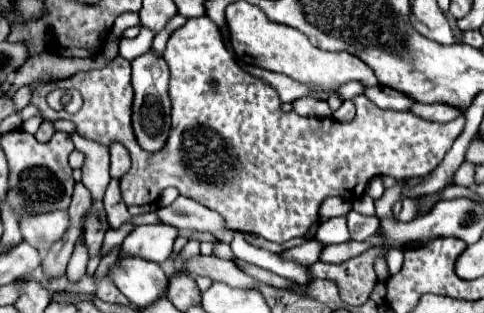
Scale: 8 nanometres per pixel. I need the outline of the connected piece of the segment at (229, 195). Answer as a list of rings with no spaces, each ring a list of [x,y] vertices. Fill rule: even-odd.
[[[208,17],[188,19],[184,27],[180,27],[178,31],[172,33],[172,37],[168,39],[168,45],[166,45],[166,63],[168,63],[168,67],[170,67],[172,127],[170,127],[170,141],[166,143],[166,147],[164,147],[162,151],[158,151],[158,153],[154,153],[154,155],[142,151],[140,145],[134,141],[134,131],[131,123],[134,99],[134,89],[131,83],[131,63],[126,59],[122,59],[122,57],[114,57],[114,59],[110,61],[110,65],[104,67],[104,69],[80,71],[80,73],[76,73],[76,75],[72,75],[72,77],[68,77],[68,79],[62,79],[62,81],[48,81],[48,83],[44,83],[44,85],[36,85],[36,87],[34,87],[34,93],[32,93],[32,103],[34,103],[34,105],[42,111],[42,115],[44,115],[46,119],[50,119],[50,121],[54,121],[54,119],[70,119],[72,123],[76,123],[76,133],[78,133],[80,137],[84,137],[84,139],[96,141],[96,143],[100,143],[100,145],[104,145],[104,147],[110,147],[112,143],[122,143],[122,145],[128,149],[128,153],[130,153],[130,157],[132,157],[132,167],[130,167],[130,171],[124,173],[122,179],[120,179],[122,201],[124,201],[128,207],[130,207],[130,205],[154,205],[154,203],[158,201],[160,191],[164,191],[166,187],[176,187],[176,189],[180,191],[180,195],[190,197],[190,199],[202,203],[204,207],[208,207],[208,209],[212,209],[212,211],[218,211],[218,213],[224,217],[224,221],[226,221],[226,225],[228,225],[230,229],[256,233],[256,235],[260,235],[260,237],[264,237],[264,239],[268,239],[268,241],[274,241],[274,243],[286,243],[286,241],[290,241],[290,239],[294,239],[294,237],[304,237],[304,235],[312,229],[312,225],[320,223],[320,203],[322,203],[326,197],[334,197],[334,195],[336,195],[336,197],[342,197],[342,199],[346,199],[346,201],[354,201],[354,197],[362,197],[362,195],[364,195],[368,181],[370,181],[372,177],[376,177],[376,175],[390,175],[390,177],[394,177],[394,179],[398,179],[398,181],[400,181],[400,179],[406,179],[406,177],[428,175],[430,171],[434,171],[434,169],[440,165],[440,161],[444,159],[444,155],[448,153],[448,149],[452,147],[454,139],[460,135],[460,131],[464,129],[464,123],[466,123],[464,115],[460,115],[460,117],[456,117],[454,121],[448,121],[448,123],[432,123],[432,121],[426,121],[426,119],[414,115],[412,111],[380,109],[380,107],[376,107],[366,95],[356,95],[356,97],[354,97],[356,117],[354,117],[354,121],[342,123],[342,125],[336,125],[334,119],[306,119],[306,121],[304,121],[304,117],[300,117],[300,115],[296,115],[296,113],[282,113],[282,111],[280,111],[280,97],[276,95],[276,91],[274,91],[268,83],[264,83],[264,81],[260,81],[260,79],[256,79],[256,77],[252,77],[252,75],[246,73],[243,67],[241,67],[242,65],[235,60],[234,55],[224,47],[218,27],[216,27],[216,25],[212,23],[212,19],[208,19]],[[214,81],[218,81],[218,91],[212,91],[212,83],[214,83]],[[54,89],[76,89],[76,91],[80,91],[80,95],[84,97],[84,109],[80,109],[80,111],[74,113],[74,115],[70,115],[70,113],[60,113],[60,111],[50,109],[48,103],[46,103],[46,95],[48,95],[50,91],[54,91]]]

